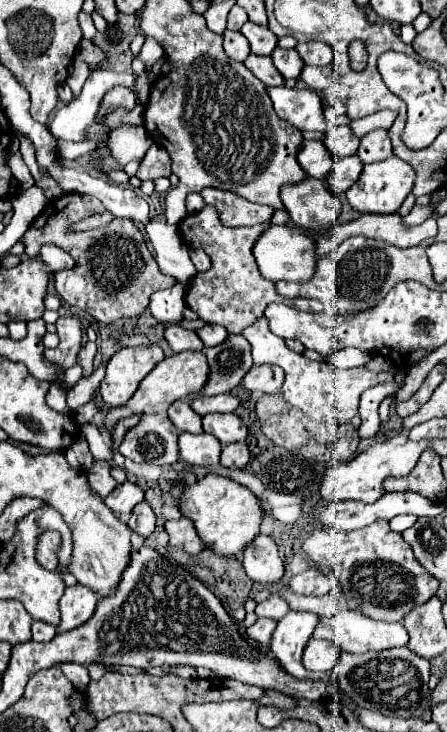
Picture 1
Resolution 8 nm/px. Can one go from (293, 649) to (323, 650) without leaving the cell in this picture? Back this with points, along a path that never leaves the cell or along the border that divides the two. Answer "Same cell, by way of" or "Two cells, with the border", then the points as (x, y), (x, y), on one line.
Two cells, with the border (312, 638), (307, 643), (307, 646), (303, 651), (303, 665), (307, 668), (307, 671), (323, 672), (328, 674)

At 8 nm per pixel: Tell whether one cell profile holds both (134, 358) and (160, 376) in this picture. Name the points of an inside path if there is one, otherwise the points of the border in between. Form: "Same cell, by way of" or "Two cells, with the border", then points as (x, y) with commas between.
Two cells, with the border (111, 408), (121, 407), (121, 405), (127, 403), (133, 396), (133, 393), (137, 392), (139, 383), (165, 357)

